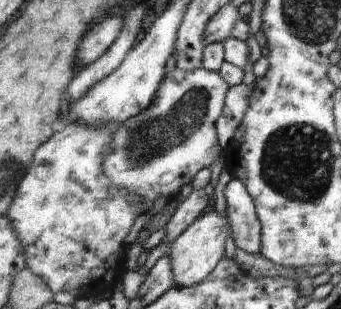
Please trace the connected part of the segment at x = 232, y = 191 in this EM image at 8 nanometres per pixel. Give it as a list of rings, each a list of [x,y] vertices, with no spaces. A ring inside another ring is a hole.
[[[233,178],[225,190],[227,218],[231,224],[231,235],[237,248],[249,254],[262,252],[262,224],[258,220],[254,198],[241,180]]]

